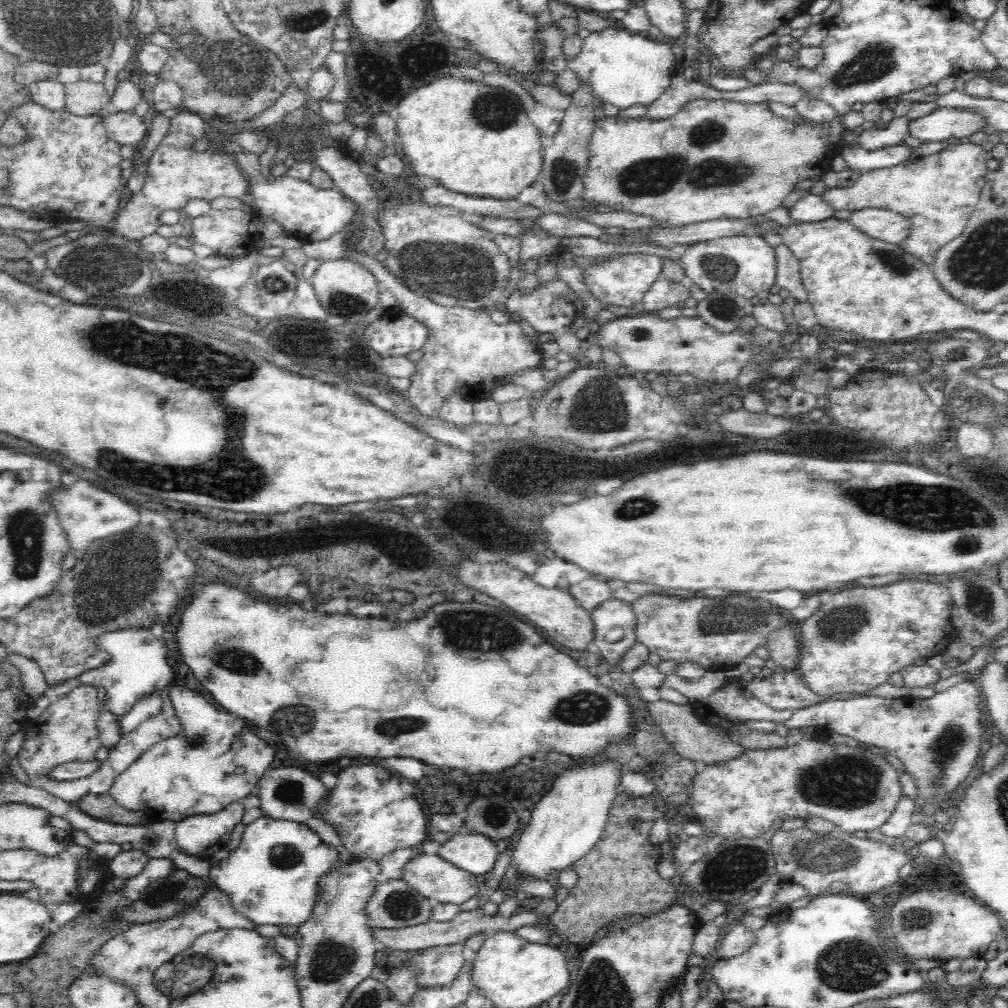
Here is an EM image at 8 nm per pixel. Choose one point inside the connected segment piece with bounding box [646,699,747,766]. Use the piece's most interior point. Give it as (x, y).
(695, 741)

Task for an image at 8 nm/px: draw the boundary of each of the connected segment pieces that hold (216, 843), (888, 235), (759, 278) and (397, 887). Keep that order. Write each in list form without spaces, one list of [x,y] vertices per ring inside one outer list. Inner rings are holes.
[[[243,802],[229,804],[215,813],[198,813],[175,822],[175,839],[184,853],[194,853],[204,860],[224,848],[232,829],[246,812]]]
[[[863,208],[851,212],[847,221],[872,240],[898,244],[909,233],[907,218],[886,209]]]
[[[738,234],[732,237],[704,241],[683,250],[680,264],[686,281],[696,284],[706,293],[732,293],[752,298],[776,284],[776,251],[760,235]]]
[[[402,879],[386,880],[384,884],[378,883],[372,898],[366,904],[367,926],[397,929],[426,924],[432,919],[433,906],[433,902],[422,897]]]

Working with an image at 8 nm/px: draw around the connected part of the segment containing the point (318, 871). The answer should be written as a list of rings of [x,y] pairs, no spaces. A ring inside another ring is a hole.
[[[263,814],[260,818],[245,825],[240,844],[230,852],[227,858],[220,859],[210,865],[209,880],[213,882],[213,885],[216,886],[218,890],[226,894],[234,911],[240,913],[244,918],[251,920],[255,925],[266,926],[266,924],[272,924],[272,926],[279,927],[299,927],[302,926],[302,924],[306,924],[314,915],[315,907],[319,902],[319,895],[321,894],[321,879],[338,871],[340,869],[340,862],[340,853],[338,853],[336,847],[322,840],[322,837],[320,837],[314,829],[310,828],[310,825],[304,822],[294,822],[293,820],[276,819],[270,817],[270,815]]]

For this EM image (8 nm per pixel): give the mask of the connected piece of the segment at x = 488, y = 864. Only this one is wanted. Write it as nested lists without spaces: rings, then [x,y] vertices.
[[[454,834],[439,846],[437,855],[463,872],[479,877],[490,873],[496,860],[494,840],[481,834]]]

